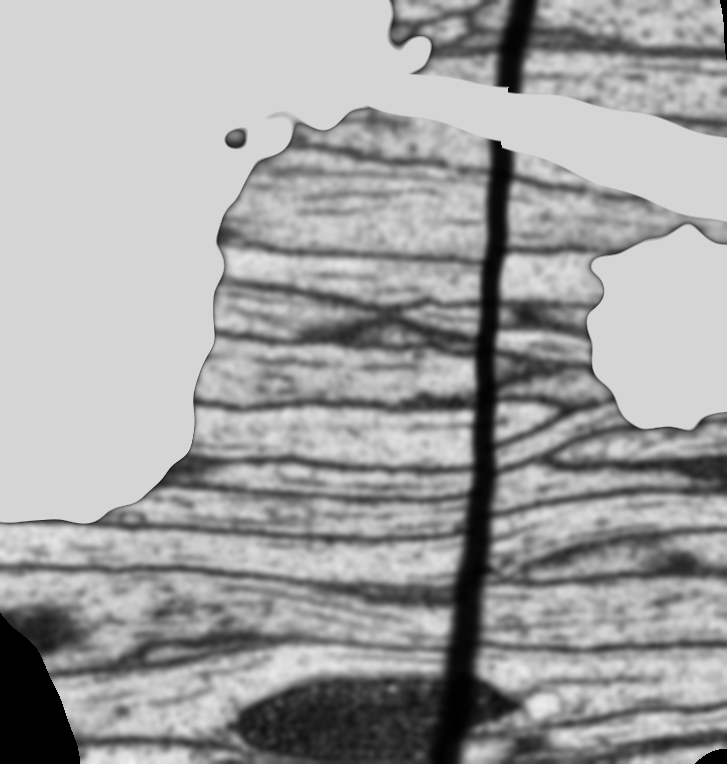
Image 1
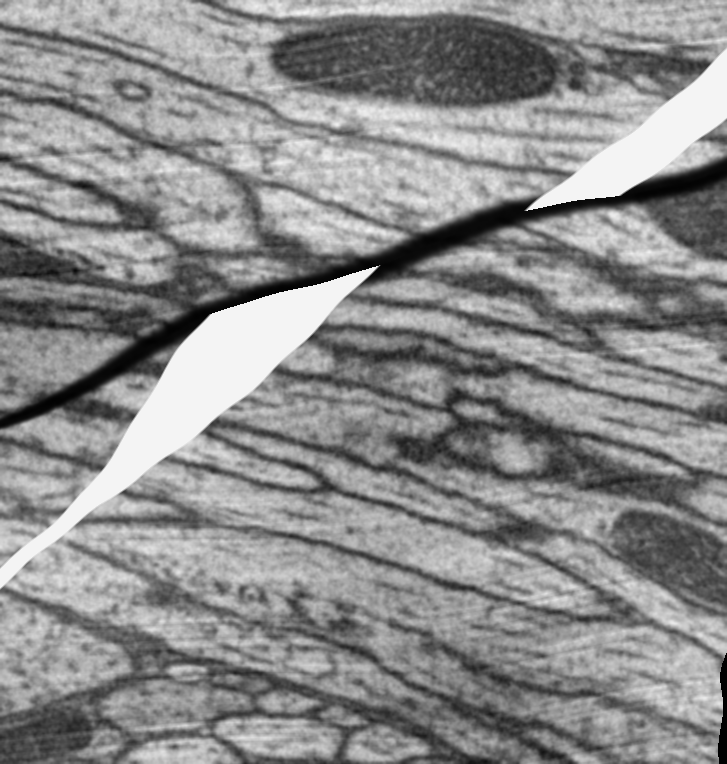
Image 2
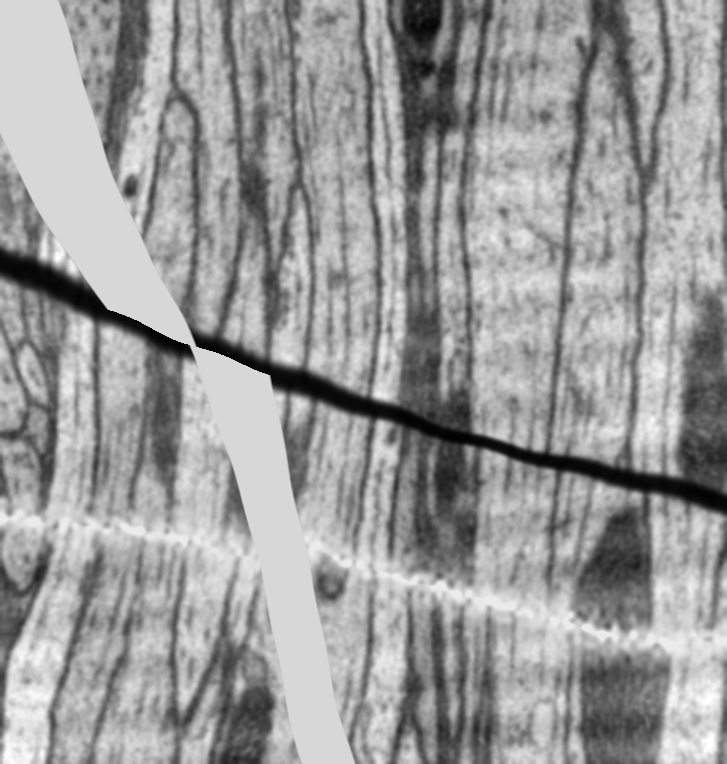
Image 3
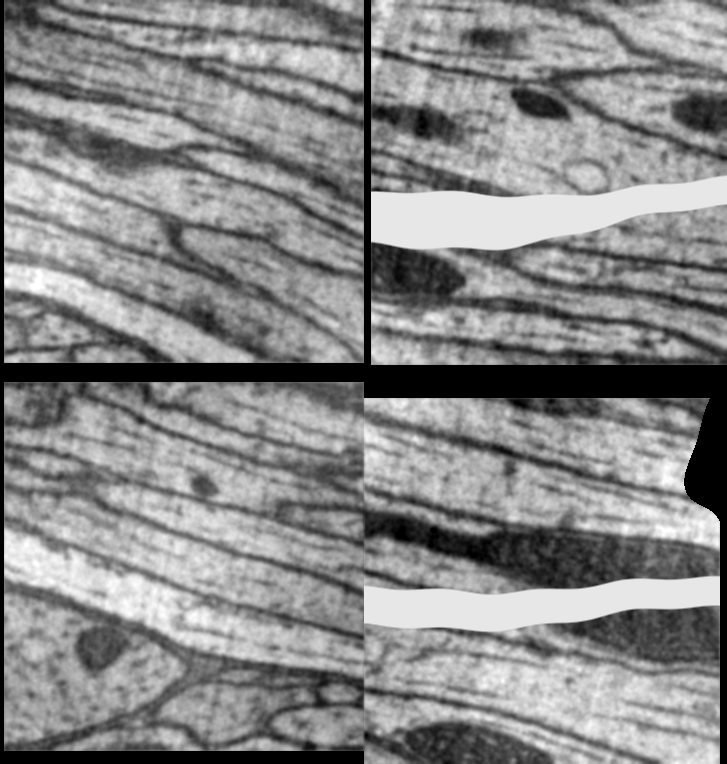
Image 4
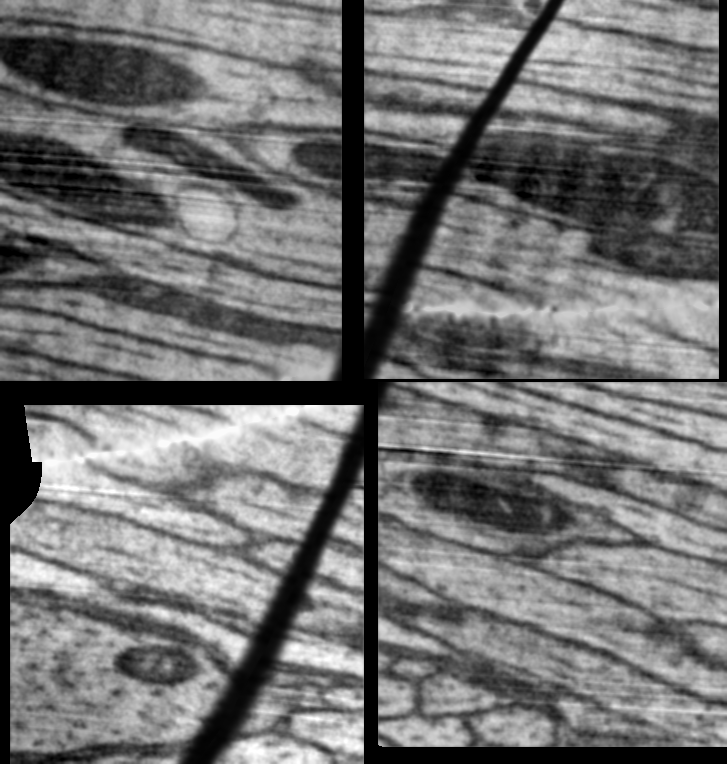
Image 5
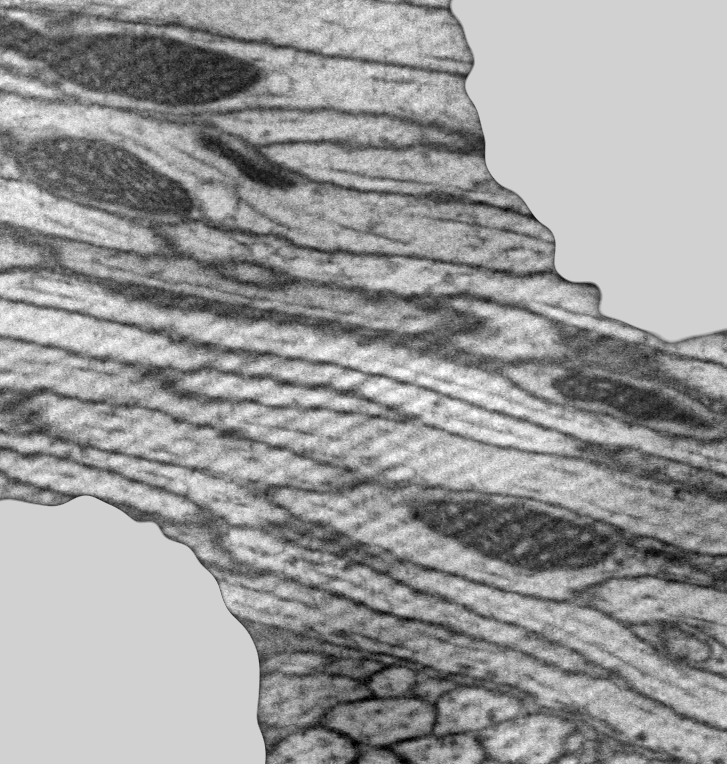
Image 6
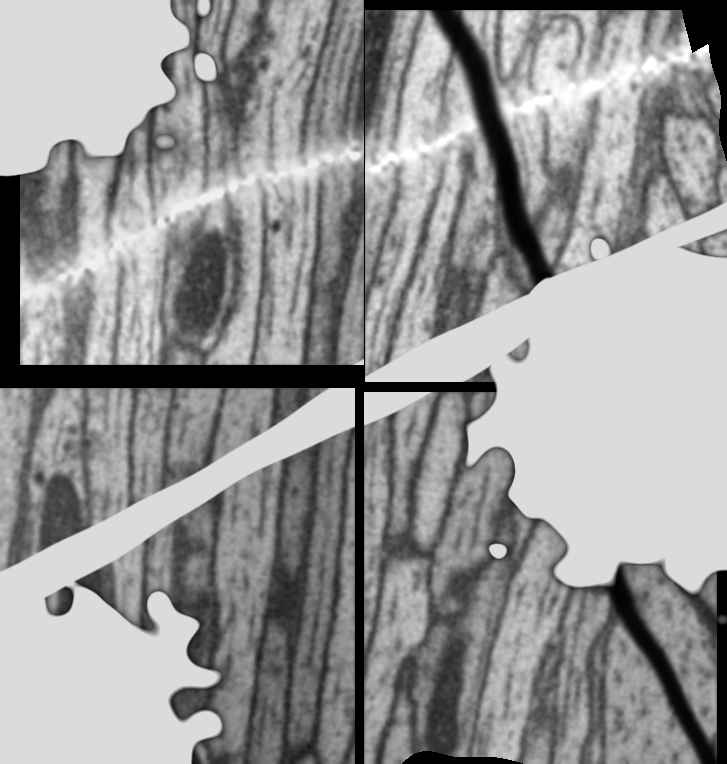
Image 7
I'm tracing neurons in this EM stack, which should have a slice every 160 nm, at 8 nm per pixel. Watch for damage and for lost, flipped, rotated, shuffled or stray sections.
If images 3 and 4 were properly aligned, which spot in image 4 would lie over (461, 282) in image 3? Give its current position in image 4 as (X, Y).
(652, 273)

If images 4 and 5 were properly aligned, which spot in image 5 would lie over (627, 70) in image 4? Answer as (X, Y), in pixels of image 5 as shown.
(243, 113)

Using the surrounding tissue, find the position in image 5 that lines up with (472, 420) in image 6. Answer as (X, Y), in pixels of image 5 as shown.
(468, 386)

